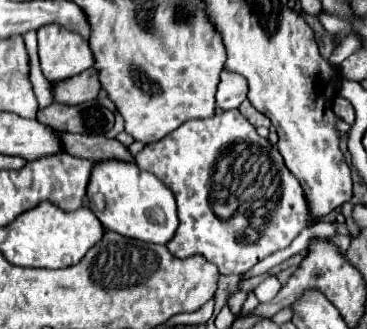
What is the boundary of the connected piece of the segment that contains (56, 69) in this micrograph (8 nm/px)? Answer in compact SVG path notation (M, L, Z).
M48 24L38 30L38 56L46 78L66 80L94 64L88 42L58 24Z

